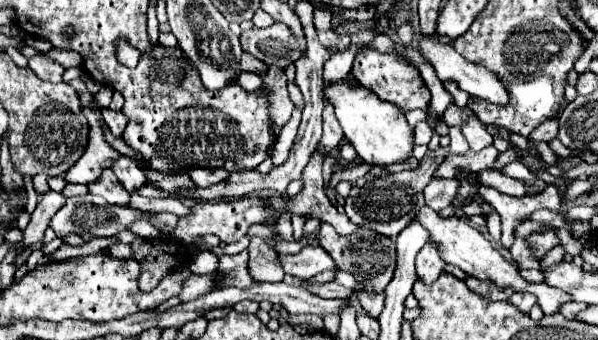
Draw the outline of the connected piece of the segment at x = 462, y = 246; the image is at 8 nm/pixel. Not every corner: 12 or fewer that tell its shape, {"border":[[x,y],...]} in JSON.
{"border":[[428,206],[416,214],[446,264],[500,290],[530,292],[544,314],[570,302],[562,290],[524,280],[462,218]]}

